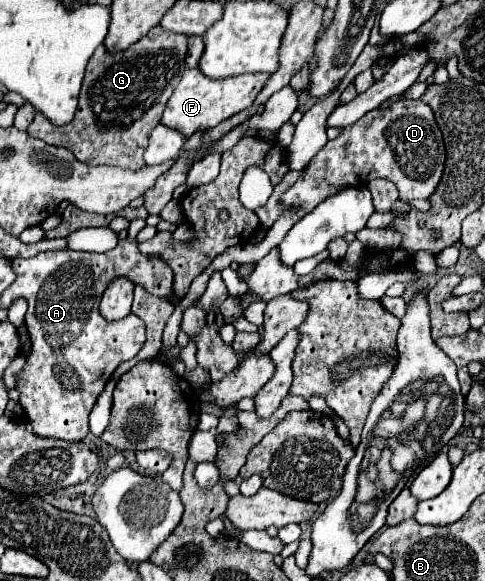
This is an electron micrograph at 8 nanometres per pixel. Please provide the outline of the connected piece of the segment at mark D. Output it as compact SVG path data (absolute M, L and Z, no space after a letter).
M397 100L389 108L375 108L369 112L369 116L363 116L357 120L357 124L351 124L349 128L343 128L341 134L335 140L329 140L307 164L305 176L299 178L285 194L283 202L293 206L295 212L283 214L265 234L265 238L259 244L239 244L233 248L227 248L223 254L219 254L211 266L197 276L189 288L188 293L181 299L180 305L175 307L175 312L167 320L167 326L163 330L163 348L159 354L161 362L167 362L165 352L171 350L177 344L179 324L181 324L183 310L191 307L203 294L207 282L213 270L223 270L231 262L247 264L247 262L259 262L273 246L277 246L289 228L305 214L309 214L321 200L327 196L333 196L339 192L339 188L355 188L365 186L373 178L387 178L391 180L399 190L401 202L411 202L416 199L428 199L433 196L433 190L437 190L437 184L441 182L445 168L445 144L441 130L435 122L435 116L427 104L421 100Z

